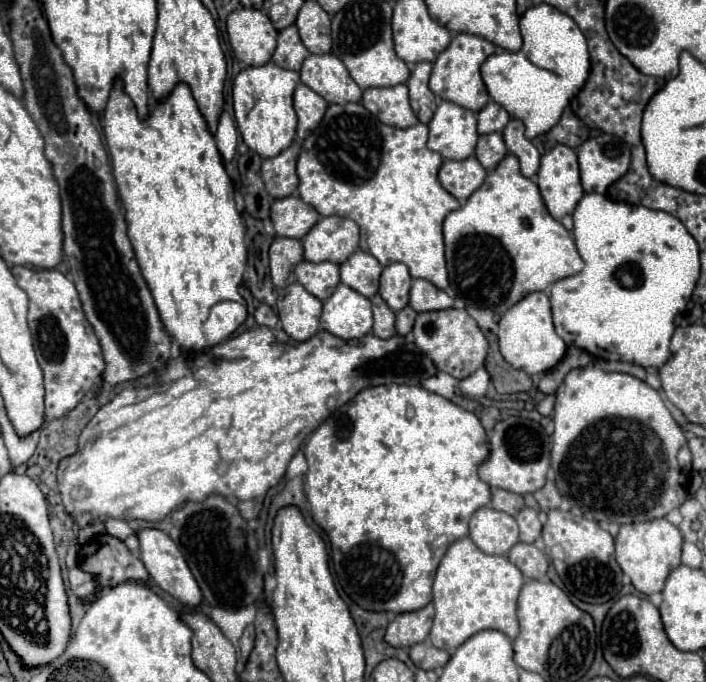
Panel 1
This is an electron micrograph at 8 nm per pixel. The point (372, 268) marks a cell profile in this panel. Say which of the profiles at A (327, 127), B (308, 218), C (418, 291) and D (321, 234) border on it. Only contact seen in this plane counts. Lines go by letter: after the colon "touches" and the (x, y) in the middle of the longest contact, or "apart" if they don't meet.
A: touches (372, 256)
B: apart
C: apart
D: touches (349, 256)

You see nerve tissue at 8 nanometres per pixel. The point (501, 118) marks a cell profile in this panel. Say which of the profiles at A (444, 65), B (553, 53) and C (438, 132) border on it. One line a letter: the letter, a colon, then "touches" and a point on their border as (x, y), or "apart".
A: touches (483, 106)
B: touches (502, 106)
C: touches (477, 123)

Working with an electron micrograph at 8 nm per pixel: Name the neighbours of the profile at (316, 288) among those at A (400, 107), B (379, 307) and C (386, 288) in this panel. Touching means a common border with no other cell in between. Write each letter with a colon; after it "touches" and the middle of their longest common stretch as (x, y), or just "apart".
A: apart
B: apart
C: apart

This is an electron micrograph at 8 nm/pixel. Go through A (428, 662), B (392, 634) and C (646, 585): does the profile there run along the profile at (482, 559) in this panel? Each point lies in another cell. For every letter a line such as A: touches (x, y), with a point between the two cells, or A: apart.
A: touches (443, 649)
B: touches (433, 613)
C: apart

